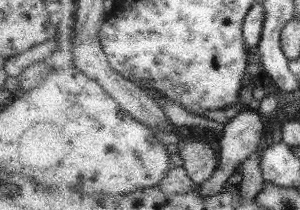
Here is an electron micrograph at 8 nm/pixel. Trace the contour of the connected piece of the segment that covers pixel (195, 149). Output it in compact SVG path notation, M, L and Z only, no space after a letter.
M180 140L178 148L178 153L184 159L183 166L198 186L211 179L220 167L221 159L217 158L217 152L207 142Z

